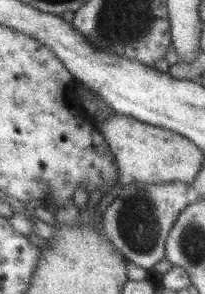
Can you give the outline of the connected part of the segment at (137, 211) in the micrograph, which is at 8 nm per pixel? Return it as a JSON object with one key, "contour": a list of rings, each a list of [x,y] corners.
{"contour":[[[181,181],[127,183],[104,212],[103,233],[125,259],[147,270],[153,269],[157,262],[165,258],[167,237],[183,209],[189,204],[187,188]]]}

